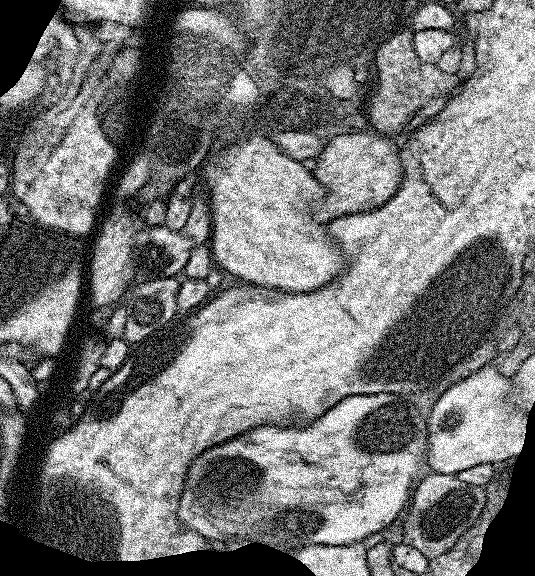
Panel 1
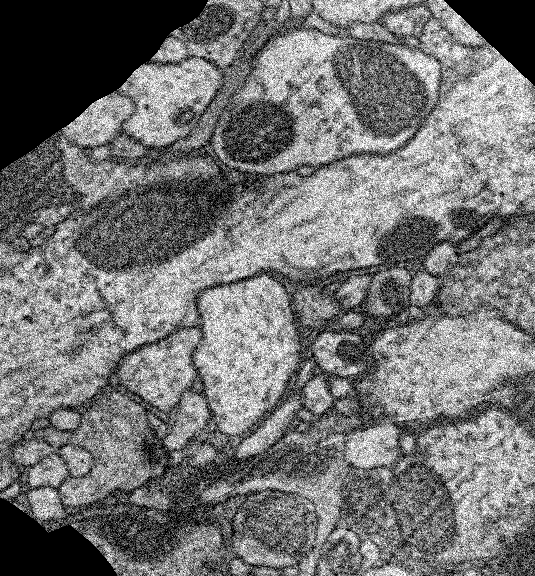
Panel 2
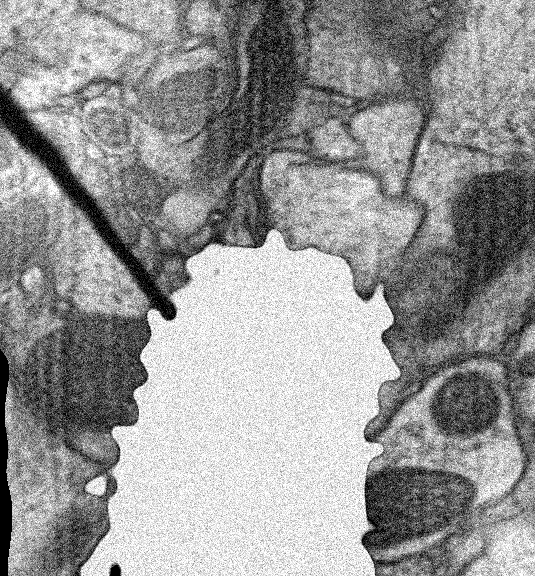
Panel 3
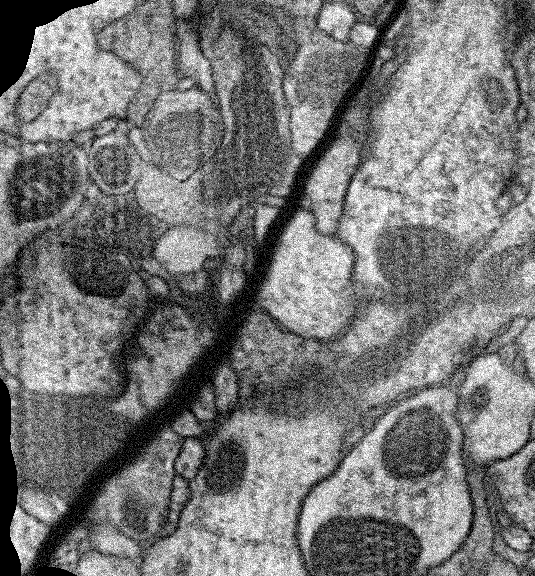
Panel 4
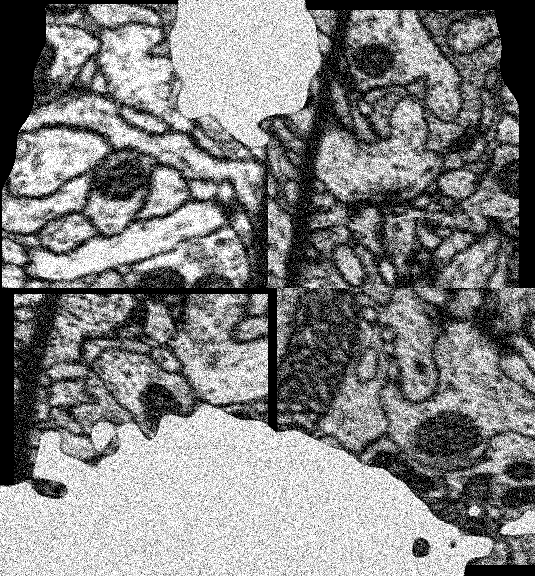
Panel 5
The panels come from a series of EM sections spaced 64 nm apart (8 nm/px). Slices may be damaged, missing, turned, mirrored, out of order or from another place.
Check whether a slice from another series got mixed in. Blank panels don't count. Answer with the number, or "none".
5

